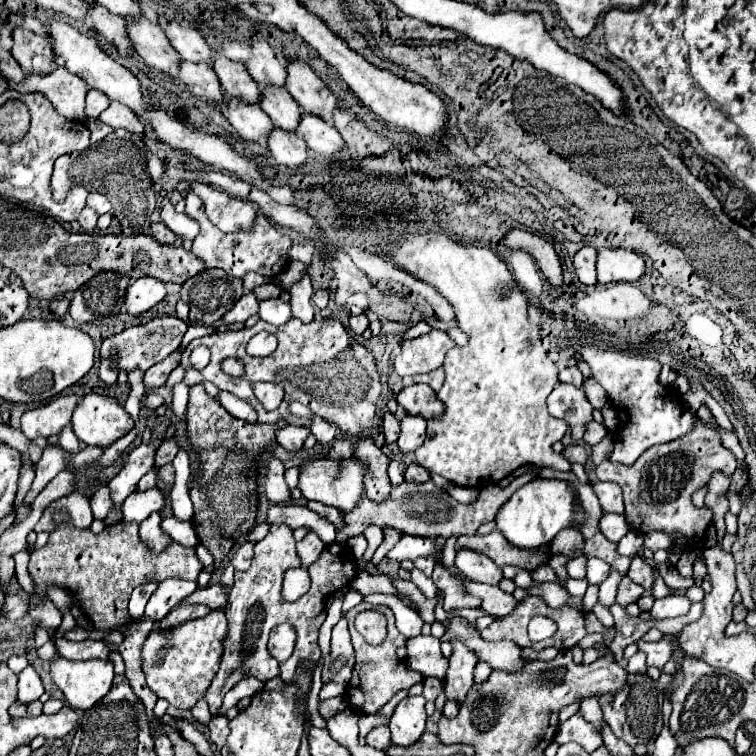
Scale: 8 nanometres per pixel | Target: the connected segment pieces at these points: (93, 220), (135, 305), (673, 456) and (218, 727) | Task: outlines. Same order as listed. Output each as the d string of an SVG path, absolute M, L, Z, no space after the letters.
M83 208L83 212L79 214L79 224L81 224L81 228L85 230L85 232L91 232L91 230L95 230L95 226L97 226L97 218L99 218L99 214L95 212L95 210L91 210L91 208Z
M141 276L127 288L127 296L125 296L127 314L137 316L137 314L153 308L155 304L159 304L165 296L167 296L167 290L165 290L163 282Z
M697 420L693 432L689 432L687 436L675 442L649 448L631 466L615 464L611 460L601 462L597 466L597 478L615 482L623 488L625 520L635 532L649 534L659 530L669 536L679 532L685 536L687 546L695 548L703 542L705 532L713 524L713 518L711 518L713 514L709 508L695 508L691 504L691 494L697 488L705 486L715 470L733 474L735 468L737 468L737 462L733 454L721 446L719 436Z
M213 716L209 720L209 730L211 730L209 740L221 750L225 744L225 738L229 734L229 718L227 716Z

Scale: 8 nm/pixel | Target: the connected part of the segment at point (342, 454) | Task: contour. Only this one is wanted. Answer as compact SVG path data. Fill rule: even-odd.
M339 438L331 444L327 458L349 458L353 454L353 440L349 438Z

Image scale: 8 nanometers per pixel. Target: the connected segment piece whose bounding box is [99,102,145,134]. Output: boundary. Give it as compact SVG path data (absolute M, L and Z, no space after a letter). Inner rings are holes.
M111 102L109 108L101 112L99 120L111 128L125 128L133 134L143 134L143 130L145 130L143 120L139 120L139 116L135 116L135 112L131 112L131 108L127 108L125 104L119 104L119 102Z

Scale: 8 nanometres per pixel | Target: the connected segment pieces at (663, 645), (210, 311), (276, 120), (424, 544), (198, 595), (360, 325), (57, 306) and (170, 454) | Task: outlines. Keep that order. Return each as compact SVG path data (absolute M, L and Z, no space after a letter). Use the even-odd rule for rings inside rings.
M661 638L655 644L639 640L637 646L639 646L639 650L643 650L647 654L647 666L655 666L661 670L665 666L665 662L671 658L671 644L667 638Z
M211 268L195 274L181 286L181 300L189 304L189 322L211 326L243 296L241 278Z
M273 86L263 88L261 94L263 94L261 108L267 112L273 124L287 132L297 132L299 116L303 116L303 112L299 104L291 98L291 94L283 88L273 88Z
M405 534L397 542L397 546L387 554L387 558L401 562L401 560L417 560L417 558L423 558L423 556L431 556L431 558L437 560L439 554L441 554L441 550L437 548L435 540Z
M213 584L207 588L197 588L197 592L187 596L187 600L183 600L181 604L207 604L211 610L217 610L217 608L225 610L227 596L223 594L221 584Z
M361 314L361 316L349 316L349 326L351 326L351 330L357 336L361 336L369 328L369 318L365 314Z
M67 296L55 298L55 300L51 300L51 304L49 304L49 310L51 310L51 314L55 314L57 318L65 316L65 314L67 314L67 308L69 308L69 298L67 298Z
M175 438L163 440L163 444L159 446L159 450L155 454L155 466L163 466L163 464L171 462L175 458L175 454L177 454L177 442L175 442Z

